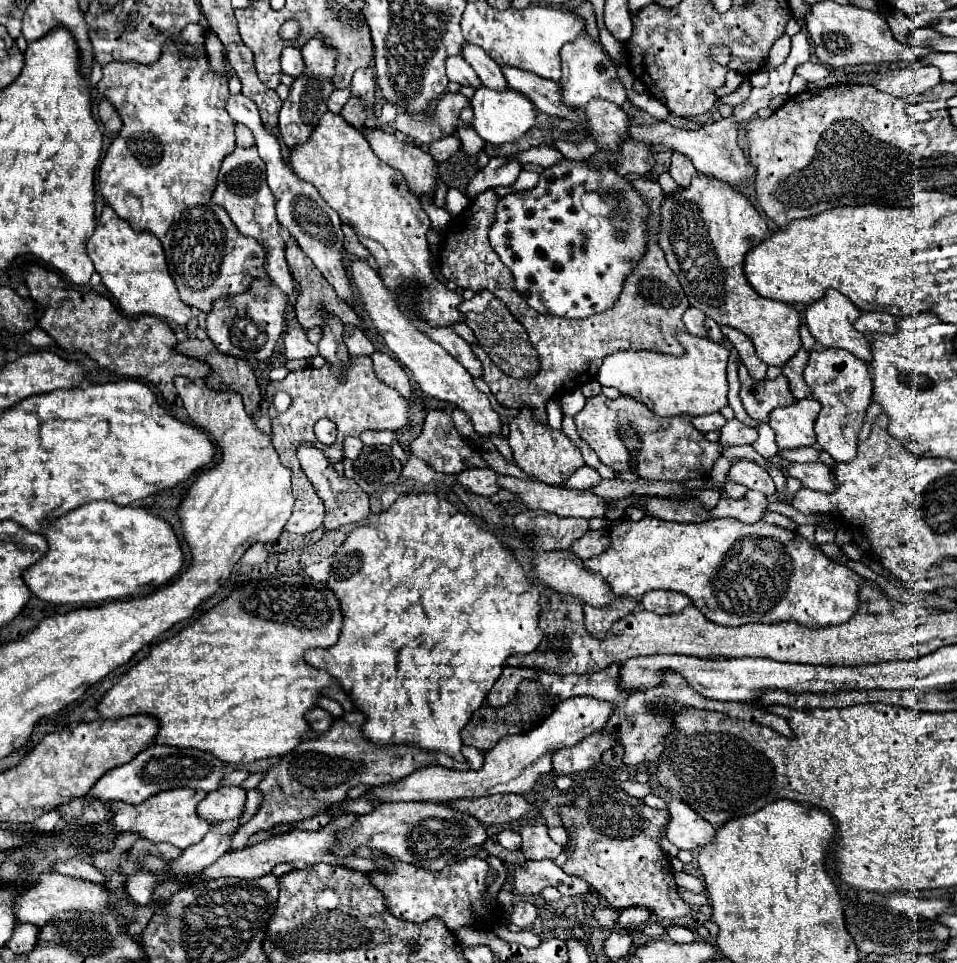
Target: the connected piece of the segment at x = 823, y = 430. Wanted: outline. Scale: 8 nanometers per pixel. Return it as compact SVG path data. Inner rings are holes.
M842 349L812 351L804 371L804 379L812 389L812 397L822 403L822 411L814 427L818 447L830 453L836 463L854 459L858 447L858 433L864 423L866 409L872 397L872 381L868 375L868 365Z

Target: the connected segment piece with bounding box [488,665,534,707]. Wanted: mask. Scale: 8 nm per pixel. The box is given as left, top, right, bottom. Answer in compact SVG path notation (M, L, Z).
M506 665L504 671L502 671L502 675L500 675L500 679L490 689L488 705L492 705L492 707L504 707L504 705L508 705L514 699L518 683L524 681L524 679L532 679L532 671L534 669Z

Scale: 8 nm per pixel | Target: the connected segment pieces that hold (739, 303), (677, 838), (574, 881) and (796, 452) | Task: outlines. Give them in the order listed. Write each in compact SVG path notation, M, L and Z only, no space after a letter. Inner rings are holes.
M698 175L692 179L688 189L678 189L672 197L666 197L662 203L662 231L660 231L660 247L666 253L668 267L678 275L680 285L684 287L688 301L692 307L700 309L706 317L714 319L718 325L728 325L744 335L748 335L756 347L756 355L770 367L782 367L788 359L792 359L802 347L800 341L800 313L794 307L788 307L780 301L770 301L760 297L744 277L744 257L748 249L756 247L766 239L766 221L752 207L752 203L740 195L734 187L710 179L706 175Z
M672 797L668 801L670 823L668 823L668 839L686 851L698 851L706 843L714 841L716 829L704 821L696 811L692 811L684 801Z
M526 861L524 865L504 863L512 871L512 893L514 895L540 895L548 885L560 889L564 896L576 896L586 893L590 887L582 878L564 873L554 861Z
M800 447L800 449L790 449L790 451L778 451L778 457L786 459L790 463L808 463L808 461L818 461L818 449Z

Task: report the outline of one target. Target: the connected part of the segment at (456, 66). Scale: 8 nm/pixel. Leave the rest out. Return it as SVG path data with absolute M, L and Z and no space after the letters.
M460 55L446 59L446 73L448 73L450 81L456 81L460 85L468 85L468 87L474 87L474 89L478 89L482 85L478 75L474 73L474 69Z

